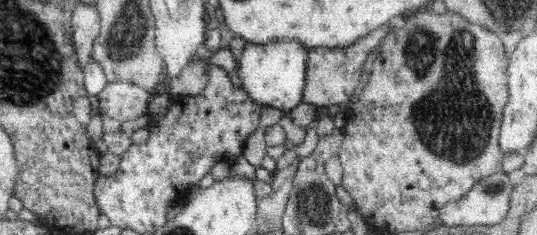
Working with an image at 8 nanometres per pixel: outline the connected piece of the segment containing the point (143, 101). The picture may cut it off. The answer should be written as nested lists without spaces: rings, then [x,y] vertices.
[[[116,81],[108,82],[97,97],[101,112],[122,123],[148,114],[151,94],[130,81]]]

